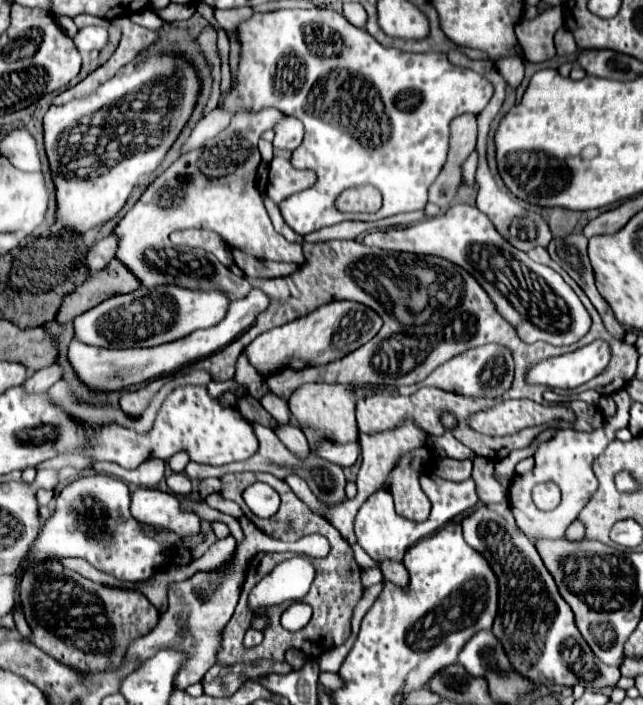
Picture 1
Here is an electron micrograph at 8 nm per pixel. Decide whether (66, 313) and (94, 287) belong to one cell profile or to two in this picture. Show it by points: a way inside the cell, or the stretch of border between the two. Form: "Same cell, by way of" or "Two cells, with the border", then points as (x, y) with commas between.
Same cell, by way of (81, 302)

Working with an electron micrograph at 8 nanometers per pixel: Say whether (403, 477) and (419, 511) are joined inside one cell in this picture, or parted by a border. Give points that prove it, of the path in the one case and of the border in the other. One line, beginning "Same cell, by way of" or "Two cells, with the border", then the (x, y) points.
Same cell, by way of (413, 487)

